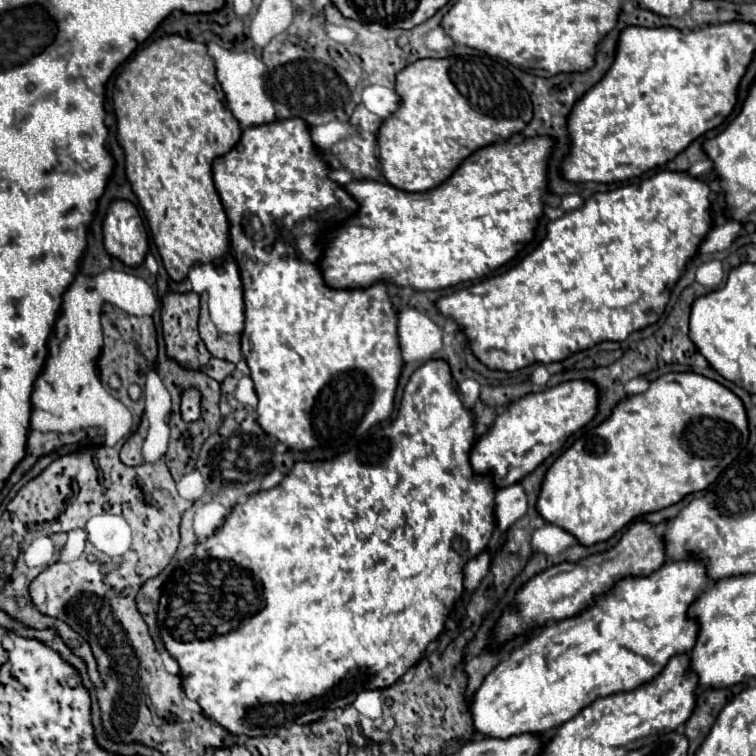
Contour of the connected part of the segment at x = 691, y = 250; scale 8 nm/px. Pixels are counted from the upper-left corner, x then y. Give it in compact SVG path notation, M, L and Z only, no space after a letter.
M659 171L653 177L647 177L647 179L639 181L639 183L623 185L623 187L617 187L617 189L607 191L607 193L595 193L583 203L583 207L573 209L573 211L561 215L555 221L549 221L545 239L531 253L527 253L515 267L511 267L511 269L507 269L503 273L497 273L493 277L487 277L487 279L483 279L479 283L473 283L469 287L457 289L451 295L443 295L443 297L439 297L435 301L435 307L439 309L441 315L453 319L461 327L461 333L465 335L473 355L487 369L493 369L493 371L517 371L517 369L523 369L523 367L533 365L533 363L555 363L555 361L563 361L565 357L569 357L569 355L573 355L577 351L589 349L589 347L593 347L593 345L597 345L601 341L623 341L633 331L643 329L643 327L659 321L659 317L663 315L663 311L665 311L665 307L669 303L669 293L671 293L673 285L679 281L679 277L683 275L687 263L697 253L697 247L699 247L701 239L711 229L711 221L709 221L711 215L709 215L707 195L709 195L709 187L703 181L693 179L687 173L677 173L677 171Z

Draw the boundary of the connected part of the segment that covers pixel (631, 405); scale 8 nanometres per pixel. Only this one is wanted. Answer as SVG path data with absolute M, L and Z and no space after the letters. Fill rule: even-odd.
M667 373L651 381L645 393L625 397L601 425L589 429L555 459L543 479L537 511L547 523L571 533L579 545L591 547L607 541L637 517L661 511L689 493L707 489L747 441L747 413L735 393L697 373ZM667 459L673 459L673 467L667 467Z

